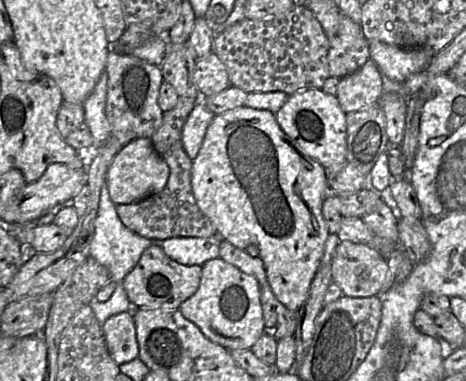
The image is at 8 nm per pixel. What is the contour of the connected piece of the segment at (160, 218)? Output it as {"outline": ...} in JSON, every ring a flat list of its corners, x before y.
{"outline":[[179,96,175,107,163,112,162,123,151,136,156,152,169,167,168,181,164,189,145,199,116,205,116,212,122,223,132,232,148,239,168,239,174,237,207,238,216,233,211,221,201,212,191,188,192,160,184,151,181,133,183,125,197,103,197,97]]}

